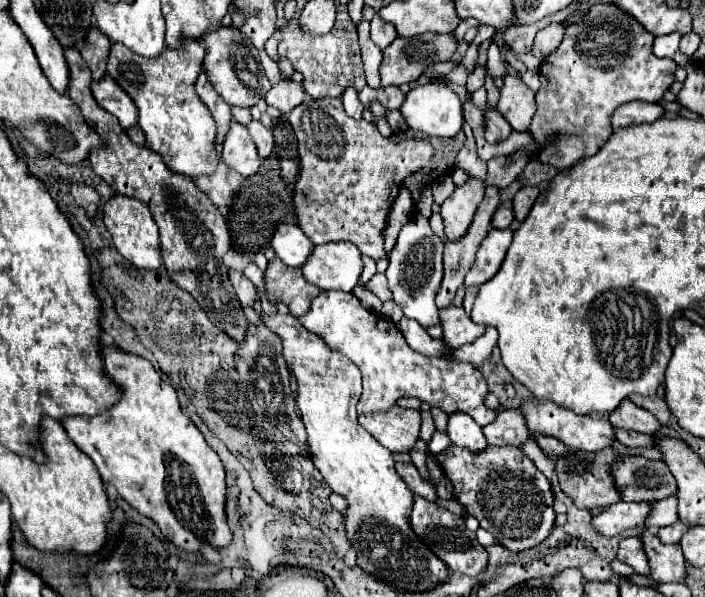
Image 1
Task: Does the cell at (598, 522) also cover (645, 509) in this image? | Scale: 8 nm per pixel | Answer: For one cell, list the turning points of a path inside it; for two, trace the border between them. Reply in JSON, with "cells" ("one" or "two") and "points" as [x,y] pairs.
{"cells":"one","points":[[614,520]]}

